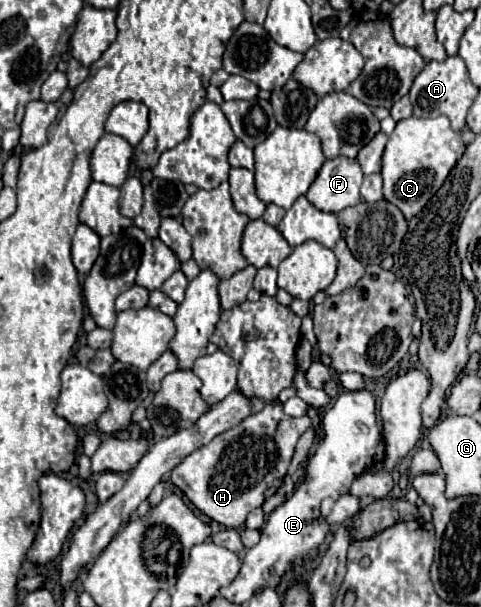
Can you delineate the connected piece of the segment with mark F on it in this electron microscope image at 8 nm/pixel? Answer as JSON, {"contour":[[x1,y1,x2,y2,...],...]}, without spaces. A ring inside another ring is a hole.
{"contour":[[333,158,327,160,319,170,315,182,307,192,307,200,323,212,339,214,341,210,361,202,361,182,363,172,355,160]]}

